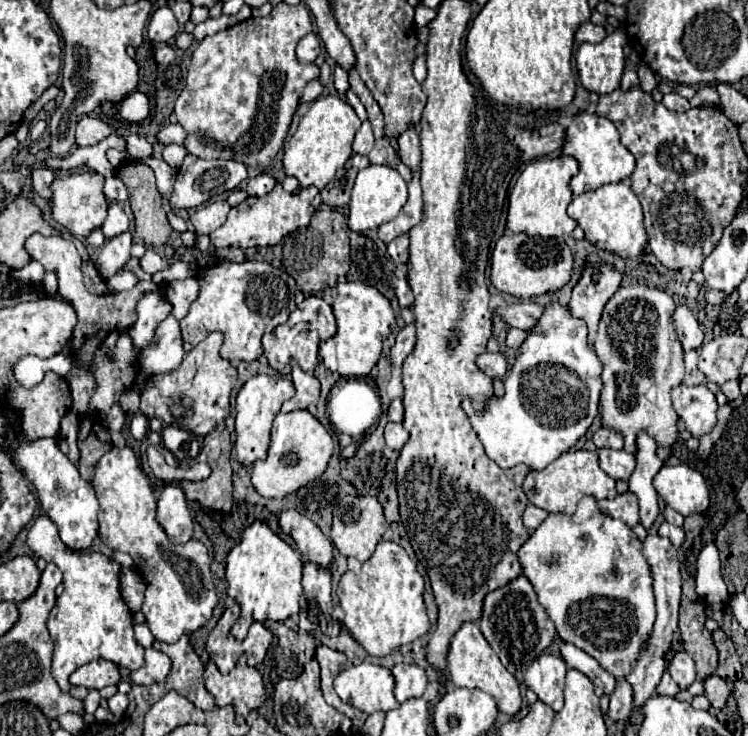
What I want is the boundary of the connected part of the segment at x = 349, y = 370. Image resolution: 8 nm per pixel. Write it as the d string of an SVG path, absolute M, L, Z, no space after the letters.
M342 280L338 282L336 289L333 313L337 319L337 333L331 339L319 343L319 357L329 371L339 373L345 379L367 377L379 361L383 339L395 327L393 307L375 287L369 287L361 281Z

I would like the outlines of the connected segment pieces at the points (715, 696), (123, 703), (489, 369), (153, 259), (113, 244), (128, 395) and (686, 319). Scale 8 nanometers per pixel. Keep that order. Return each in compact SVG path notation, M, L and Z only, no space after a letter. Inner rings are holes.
M711 675L711 677L705 679L705 695L707 695L707 699L711 701L711 705L715 709L721 709L725 705L727 697L731 695L731 689L721 677Z
M115 693L115 695L109 697L107 701L109 701L109 711L111 711L113 715L117 715L117 717L121 717L121 715L125 713L127 705L129 705L127 695L123 695L123 693Z
M489 351L481 353L475 363L489 377L501 377L503 379L505 373L507 373L507 363L501 357L501 353L489 353Z
M147 249L145 251L145 255L141 257L141 269L145 271L145 273L157 273L157 271L161 271L161 269L165 269L169 263L161 257L161 255L157 255L153 249Z
M121 233L109 243L103 245L99 259L97 259L97 269L103 279L111 279L129 259L131 259L131 233Z
M125 391L123 395L121 395L121 407L127 411L127 413L135 413L137 411L137 407L139 407L139 393L135 393L135 391Z
M677 305L673 319L675 319L677 335L679 335L679 341L681 341L683 349L689 351L689 349L701 347L701 343L703 343L703 329L701 329L699 321L695 319L693 311L687 305Z

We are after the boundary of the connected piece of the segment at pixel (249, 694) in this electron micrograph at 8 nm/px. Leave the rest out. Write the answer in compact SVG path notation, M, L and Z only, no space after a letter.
M245 655L239 657L236 667L227 675L219 673L215 663L205 667L205 687L215 697L218 707L232 705L237 716L246 717L264 701L264 682L259 671L247 664Z

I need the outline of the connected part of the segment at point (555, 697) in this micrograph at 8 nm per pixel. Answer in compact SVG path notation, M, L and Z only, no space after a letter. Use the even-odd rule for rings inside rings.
M543 653L525 671L525 683L551 709L563 707L563 685L567 667L559 655Z

